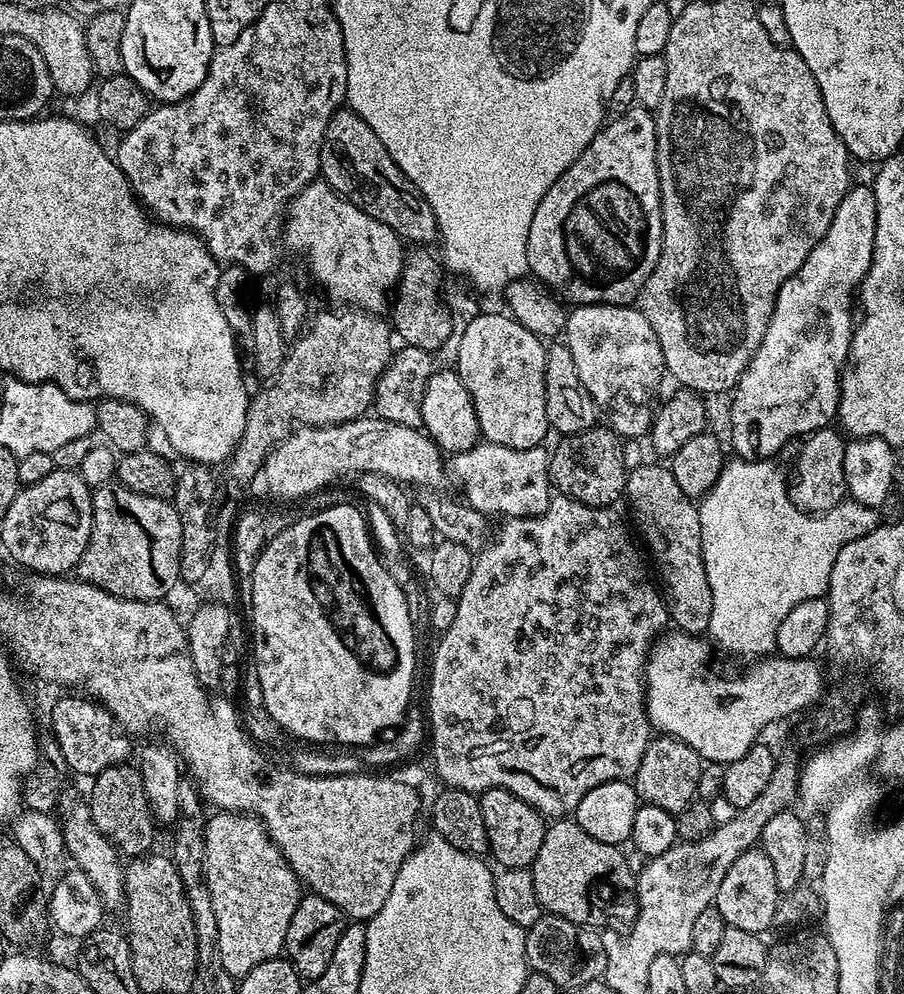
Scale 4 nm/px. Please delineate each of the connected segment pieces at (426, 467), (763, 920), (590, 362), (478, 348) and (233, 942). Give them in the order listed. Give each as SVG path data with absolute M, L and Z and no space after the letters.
M365 414L345 424L297 428L264 459L262 480L268 483L274 495L284 499L281 501L295 502L335 485L351 472L377 472L399 480L404 486L417 484L420 490L436 490L441 487L444 472L446 476L446 460L436 443L420 428L398 426Z
M753 850L743 852L738 862L726 870L726 878L722 878L722 886L718 886L714 907L718 914L722 914L727 927L764 934L775 923L775 910L781 899L782 893L774 878L774 866L770 858L766 858L764 852Z
M584 304L577 305L573 307L565 317L565 327L564 327L564 343L567 345L568 349L574 357L574 366L577 367L578 376L582 380L582 384L586 387L586 390L590 391L591 397L594 398L596 405L599 409L608 410L610 420L608 420L609 425L618 433L623 439L628 440L628 438L638 438L640 436L645 437L650 430L652 425L652 419L654 415L654 405L652 402L654 400L654 394L656 388L660 384L661 378L664 378L665 366L664 359L662 358L661 346L658 343L657 334L651 329L650 322L647 321L644 313L641 312L637 307L631 305L606 305L606 304Z
M481 311L469 322L466 334L462 337L454 371L460 376L462 386L474 402L478 414L481 437L489 444L510 446L514 450L538 448L545 443L544 435L550 429L546 418L546 358L548 348L541 337L535 336L526 326L522 326L511 315L499 316L496 312Z
M223 810L209 815L204 877L214 902L214 918L218 918L222 966L229 974L239 978L250 974L254 966L277 959L284 952L286 926L294 918L302 885L255 816Z

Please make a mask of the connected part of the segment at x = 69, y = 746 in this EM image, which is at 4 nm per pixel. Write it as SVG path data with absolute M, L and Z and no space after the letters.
M64 694L52 708L50 735L57 740L65 762L73 773L87 778L96 777L100 771L115 764L125 763L134 752L133 737L111 716L103 704L80 694Z

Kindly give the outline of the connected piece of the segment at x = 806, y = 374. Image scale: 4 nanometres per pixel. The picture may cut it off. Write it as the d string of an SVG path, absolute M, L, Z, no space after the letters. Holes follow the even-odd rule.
M841 210L834 214L834 222L830 222L830 228L826 230L826 234L822 238L822 242L818 242L818 246L814 246L814 250L810 250L810 254L806 258L806 262L802 262L802 266L795 272L793 276L790 278L786 278L786 282L782 282L782 286L778 290L778 294L776 295L776 305L774 306L774 310L772 311L772 317L770 318L770 322L766 326L766 334L762 338L762 346L758 346L758 350L754 354L754 358L750 358L750 366L746 366L746 370L740 376L739 382L736 383L734 391L731 393L730 399L732 399L732 420L736 425L732 428L732 448L737 457L743 458L745 460L766 460L772 457L775 457L775 452L779 450L780 444L784 444L787 442L791 436L800 436L799 438L807 438L812 435L813 432L818 431L820 428L829 427L837 419L838 413L840 411L840 377L843 373L844 366L848 362L848 351L852 348L852 334L854 331L854 316L852 320L852 300L854 304L854 297L858 292L858 285L861 280L864 279L864 276L868 272L868 267L872 264L872 251L874 250L874 230L876 229L876 214L875 211L868 210L868 212L847 212L847 210ZM780 388L792 388L792 408L783 408L784 400L779 396Z

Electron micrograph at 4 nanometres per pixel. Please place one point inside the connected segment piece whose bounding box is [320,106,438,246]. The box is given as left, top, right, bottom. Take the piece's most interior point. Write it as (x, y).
(353, 162)

